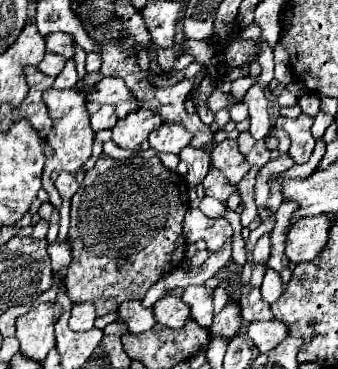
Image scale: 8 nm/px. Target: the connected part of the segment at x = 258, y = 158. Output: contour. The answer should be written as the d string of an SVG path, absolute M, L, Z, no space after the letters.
M265 140L255 142L255 146L247 154L247 162L249 164L257 164L257 166L265 166L269 162L269 158L271 158L271 152L265 148Z

